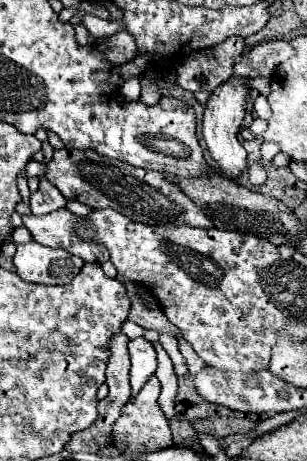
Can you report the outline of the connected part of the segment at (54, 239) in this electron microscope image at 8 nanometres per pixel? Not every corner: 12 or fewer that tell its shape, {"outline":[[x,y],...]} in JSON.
{"outline":[[65,208],[23,216],[33,240],[63,248],[83,262],[103,264],[103,244],[77,236],[77,218]]}

